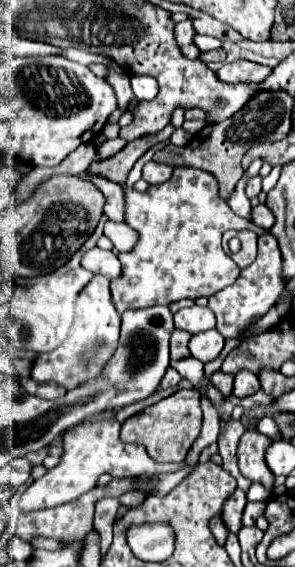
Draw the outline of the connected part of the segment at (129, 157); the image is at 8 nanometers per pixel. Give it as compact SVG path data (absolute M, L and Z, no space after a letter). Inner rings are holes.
M169 124L165 130L153 134L153 136L143 136L139 140L133 140L129 142L121 152L117 152L117 156L113 158L107 158L107 160L95 160L89 164L87 172L89 174L95 174L95 176L101 176L109 182L115 182L115 184L125 184L127 180L127 174L129 170L133 168L133 164L151 148L155 146L157 142L165 142L169 140L169 136L173 134L173 126Z

